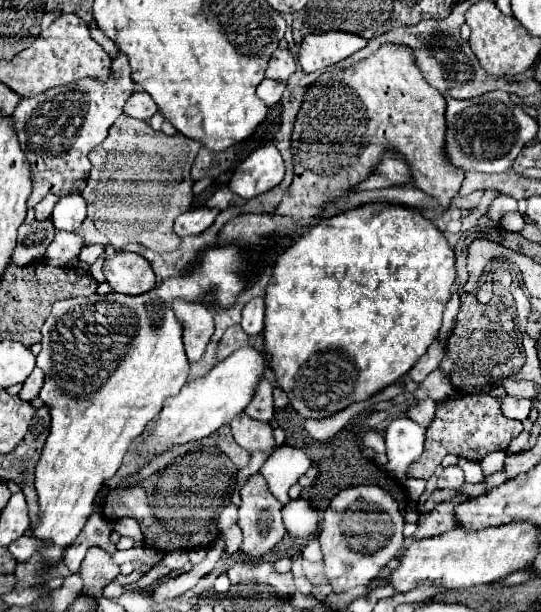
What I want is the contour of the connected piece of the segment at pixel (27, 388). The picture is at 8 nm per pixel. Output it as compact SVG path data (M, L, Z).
M35 368L35 370L31 372L31 376L25 380L25 384L23 384L21 392L19 392L19 398L31 402L33 398L37 398L41 386L43 386L43 372L41 372L39 368Z

